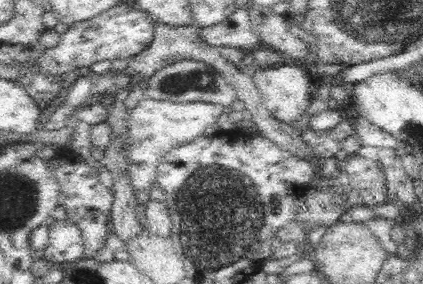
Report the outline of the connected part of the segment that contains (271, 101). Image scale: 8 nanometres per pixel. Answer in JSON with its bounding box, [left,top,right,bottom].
[249,62,313,125]

